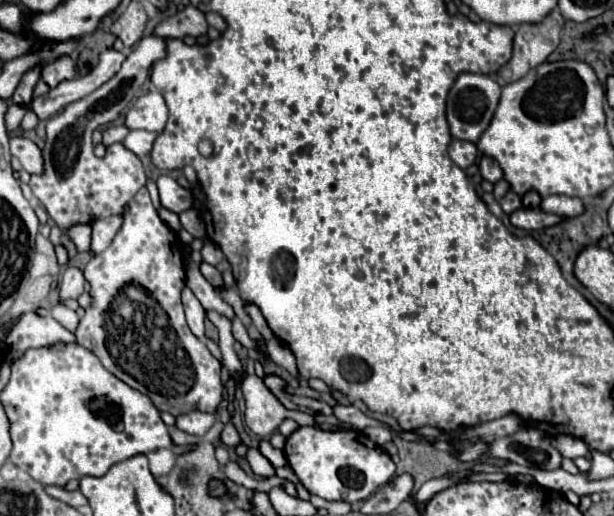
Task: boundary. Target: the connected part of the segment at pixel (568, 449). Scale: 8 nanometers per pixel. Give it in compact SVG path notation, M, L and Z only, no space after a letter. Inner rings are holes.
M559 435L553 439L553 445L563 453L563 457L567 459L575 459L575 457L585 457L585 459L591 459L591 451L589 447L585 445L583 439L577 439L577 437L571 437L571 435Z

